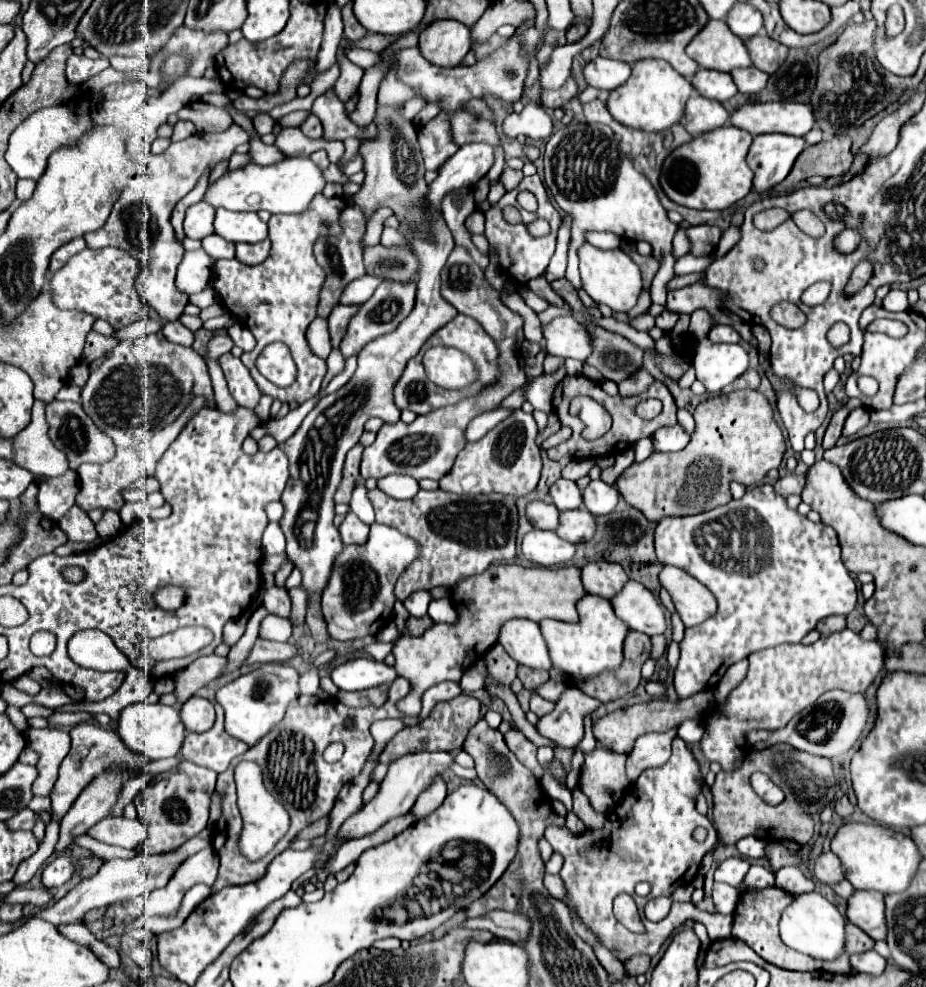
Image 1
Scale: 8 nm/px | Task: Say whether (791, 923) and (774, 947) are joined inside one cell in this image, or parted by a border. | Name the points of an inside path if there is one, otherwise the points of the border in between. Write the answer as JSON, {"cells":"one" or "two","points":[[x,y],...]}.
{"cells":"two","points":[[794,895],[792,903],[788,904],[784,912],[781,913],[779,931],[782,942],[786,946],[802,954],[807,954],[812,958],[833,960]]}

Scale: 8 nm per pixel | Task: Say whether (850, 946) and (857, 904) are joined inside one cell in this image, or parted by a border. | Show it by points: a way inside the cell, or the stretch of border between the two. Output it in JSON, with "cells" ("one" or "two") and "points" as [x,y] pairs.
{"cells":"two","points":[[846,921],[850,921],[858,928],[861,928],[875,941]]}

